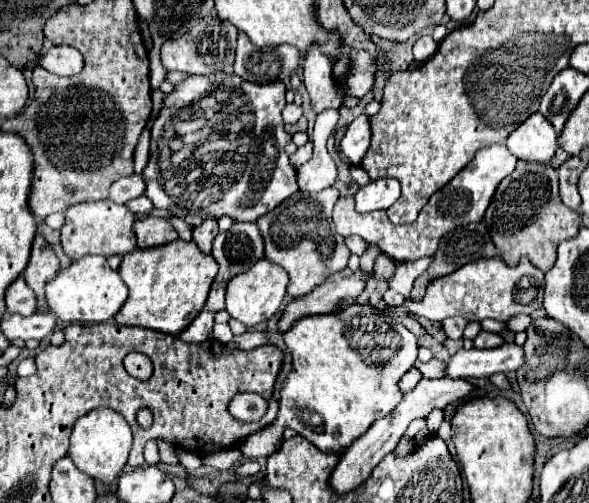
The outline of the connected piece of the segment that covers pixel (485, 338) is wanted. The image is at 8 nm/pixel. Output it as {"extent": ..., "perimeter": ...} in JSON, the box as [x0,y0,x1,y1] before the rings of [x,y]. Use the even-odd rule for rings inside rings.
{"extent":[475,331,503,349],"perimeter":[[[479,331],[475,337],[475,347],[477,349],[493,349],[497,345],[503,345],[503,337],[499,333],[489,333],[489,331]]]}

